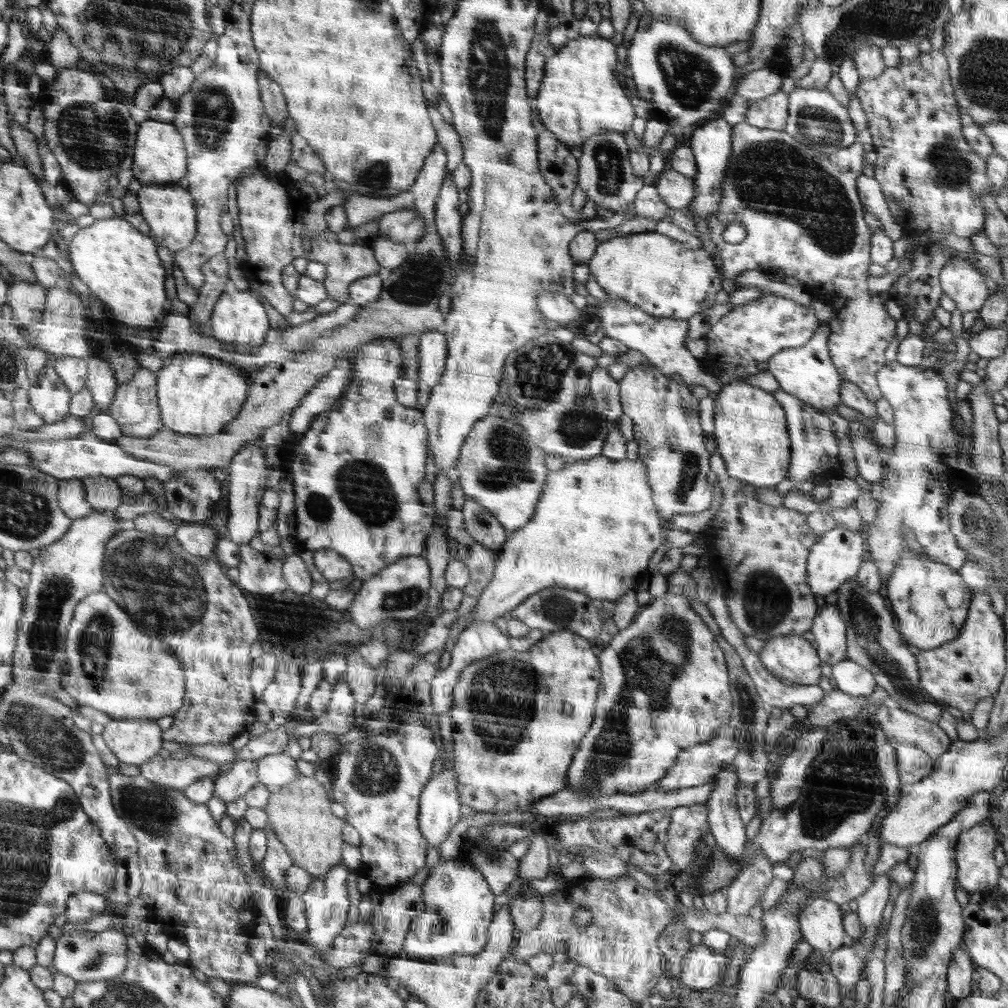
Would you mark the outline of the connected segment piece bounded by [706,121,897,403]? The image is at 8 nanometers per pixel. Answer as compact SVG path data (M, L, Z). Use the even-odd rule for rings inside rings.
M744 121L733 126L732 149L732 156L730 156L730 161L728 161L728 166L726 167L721 204L718 205L717 212L712 217L706 219L709 238L716 244L717 252L720 252L720 258L722 258L722 276L734 280L744 270L759 270L763 272L782 270L786 276L794 276L794 278L797 278L800 284L817 300L831 301L835 297L846 296L846 304L838 310L830 324L830 334L828 335L829 355L838 374L840 374L840 378L856 384L864 392L865 397L875 403L881 398L880 389L877 387L876 373L888 362L886 357L884 357L884 352L888 344L890 344L890 341L896 338L897 320L890 317L888 311L886 311L885 304L880 301L879 297L879 293L882 293L882 290L888 290L892 286L892 280L880 280L880 276L868 275L868 266L871 263L870 249L872 230L870 230L869 224L864 222L864 206L857 195L856 184L857 176L863 174L862 169L867 164L863 144L856 141L852 146L848 146L847 149L838 150L832 156L824 156L824 154L819 154L818 150L816 151L812 147L806 147L796 142L787 132L750 126ZM729 224L740 224L744 226L747 233L742 242L731 244L721 238L722 233Z

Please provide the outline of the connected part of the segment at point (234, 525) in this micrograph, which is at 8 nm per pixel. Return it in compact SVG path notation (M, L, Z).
M258 440L247 442L242 450L239 450L233 461L229 464L227 471L230 480L228 486L228 536L230 540L240 547L240 544L249 544L252 537L260 532L260 504L265 496L266 490L266 460L262 458L262 450L258 448Z

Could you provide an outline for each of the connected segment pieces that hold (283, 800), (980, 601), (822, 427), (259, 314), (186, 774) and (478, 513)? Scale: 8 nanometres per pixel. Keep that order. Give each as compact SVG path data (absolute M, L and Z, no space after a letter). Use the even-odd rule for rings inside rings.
M300 774L298 779L282 786L280 791L271 794L264 810L267 812L268 825L276 833L278 840L285 846L293 864L304 868L314 879L329 873L333 866L342 860L342 826L344 820L330 812L332 801L326 790L314 780Z
M970 588L971 603L958 637L937 649L916 655L919 685L942 705L970 713L983 698L995 698L1006 672L1005 627L1002 616L994 613L990 595Z
M782 389L774 390L771 393L785 412L791 444L791 461L787 474L790 480L795 483L814 483L815 480L828 479L832 482L837 476L842 476L832 420L812 405L807 405L804 401L800 401L798 397L792 396Z
M228 290L223 293L216 301L210 318L210 336L222 341L229 350L245 355L252 354L254 352L252 348L264 345L264 338L268 336L270 330L268 316L266 316L262 302L250 294L249 290ZM236 342L238 342L238 348L236 348Z
M160 755L139 766L141 776L152 783L182 791L191 782L203 777L213 777L221 764L208 759L186 756L184 759L176 755L162 758Z
M465 499L461 509L466 533L485 548L500 553L508 533L504 532L500 520L474 499Z

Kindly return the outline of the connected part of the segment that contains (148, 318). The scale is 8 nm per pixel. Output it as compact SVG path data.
M124 217L95 220L90 226L82 228L68 244L69 260L80 280L108 306L112 319L131 328L150 327L162 310L166 308L166 288L164 288L164 268L156 254L156 244L139 230L136 230Z

